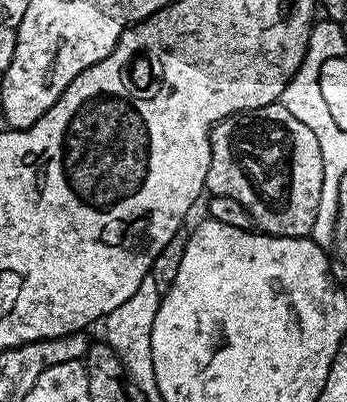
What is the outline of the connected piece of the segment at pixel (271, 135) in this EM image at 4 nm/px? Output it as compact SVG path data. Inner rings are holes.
M280 103L265 105L259 109L248 109L244 113L233 113L225 117L223 121L217 121L214 130L210 132L210 162L208 163L208 175L206 176L206 189L216 196L227 196L236 199L252 215L255 226L261 232L268 233L272 237L310 237L312 227L316 223L316 211L320 211L320 187L324 187L324 159L320 159L320 143L316 143L316 135L312 130L304 127L296 115L292 115Z

